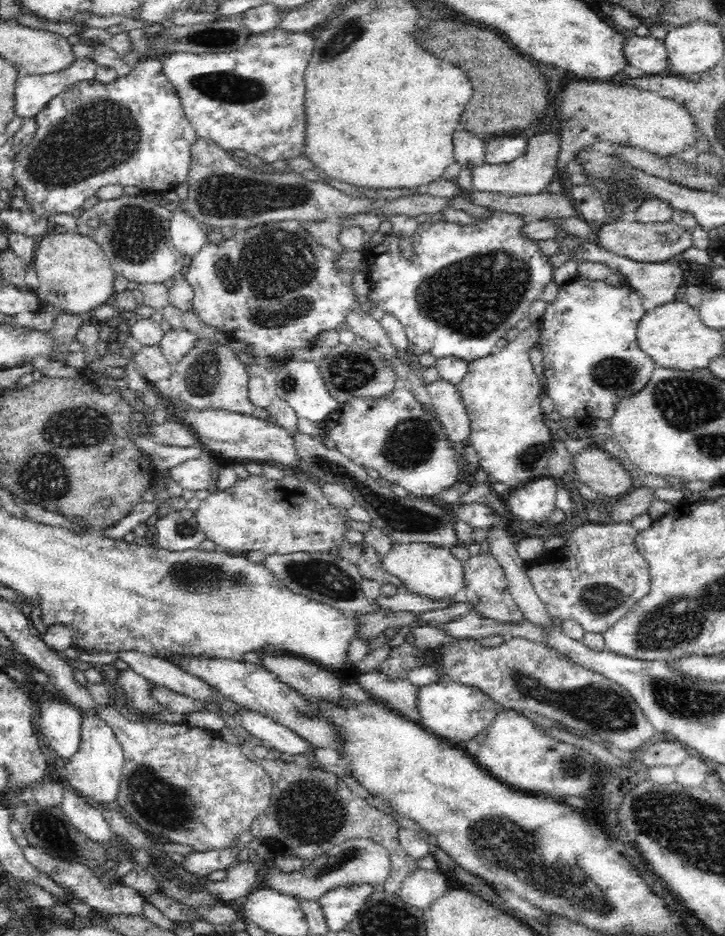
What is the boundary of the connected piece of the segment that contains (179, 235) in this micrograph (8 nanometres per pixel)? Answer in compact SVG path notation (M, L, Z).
M184 209L176 210L170 218L169 237L186 257L193 257L208 242L208 229L188 216Z

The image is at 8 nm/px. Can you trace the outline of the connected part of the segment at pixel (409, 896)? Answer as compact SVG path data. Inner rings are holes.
M418 868L403 879L398 895L406 904L425 911L448 888L444 874Z

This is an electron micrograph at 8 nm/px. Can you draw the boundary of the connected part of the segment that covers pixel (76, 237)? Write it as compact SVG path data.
M50 231L37 241L33 265L39 285L35 291L42 304L52 305L62 312L86 315L108 302L114 293L115 272L104 249L94 238L78 232L56 234Z

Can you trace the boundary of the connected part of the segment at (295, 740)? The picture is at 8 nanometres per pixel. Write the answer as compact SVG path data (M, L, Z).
M241 710L235 712L237 720L241 725L256 738L259 738L262 746L268 749L275 748L280 752L288 754L308 754L314 748L307 740L292 732L289 728L278 724L269 716L260 714L256 711Z

